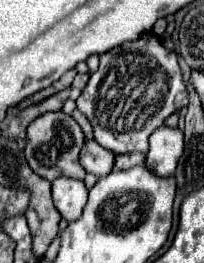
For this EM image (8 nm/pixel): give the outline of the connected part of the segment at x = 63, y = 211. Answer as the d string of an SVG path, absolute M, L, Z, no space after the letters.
M57 178L51 188L53 204L59 210L59 214L71 222L77 220L83 212L83 206L87 202L87 186L83 180L75 178Z

